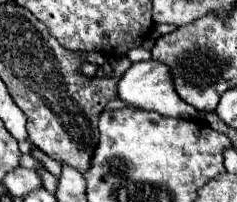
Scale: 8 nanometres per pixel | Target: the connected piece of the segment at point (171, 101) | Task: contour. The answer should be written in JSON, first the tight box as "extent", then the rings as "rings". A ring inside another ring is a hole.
{"extent":[118,60,200,120],"rings":[[[156,60],[132,64],[118,82],[118,98],[134,108],[154,110],[154,112],[158,112],[162,116],[170,116],[170,118],[182,118],[182,120],[198,120],[200,118],[200,112],[194,106],[188,106],[186,102],[182,102],[182,98],[176,94],[174,86],[172,86],[170,70]]]}

